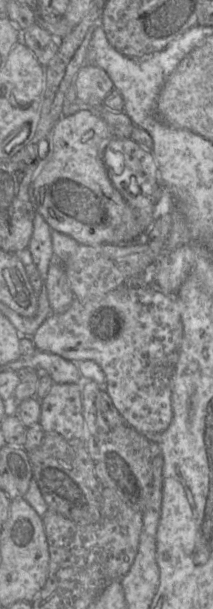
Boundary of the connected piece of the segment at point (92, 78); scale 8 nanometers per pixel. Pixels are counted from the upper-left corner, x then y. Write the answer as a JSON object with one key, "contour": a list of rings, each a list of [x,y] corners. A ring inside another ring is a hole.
{"contour":[[[85,63],[73,81],[77,99],[91,107],[99,107],[105,97],[114,90],[107,72],[95,64]]]}

